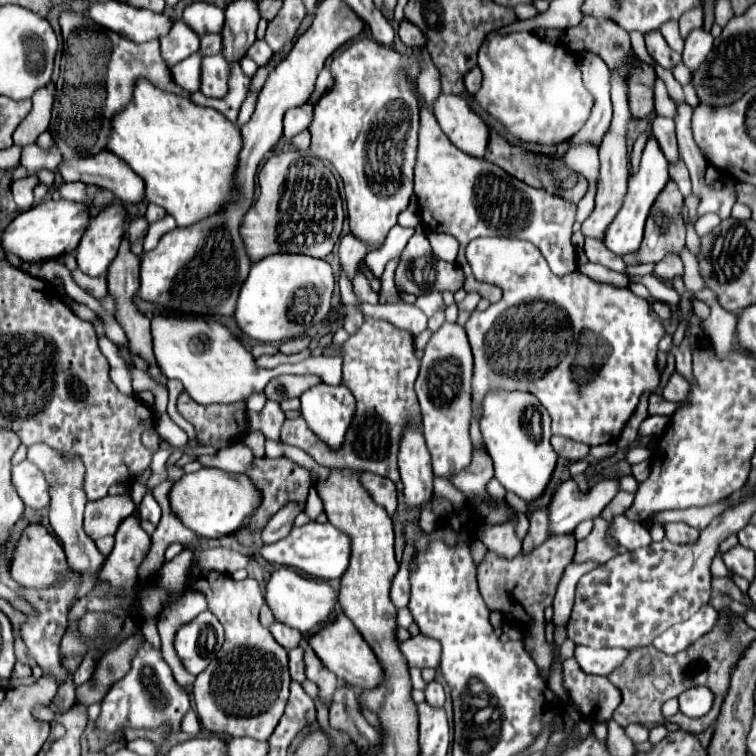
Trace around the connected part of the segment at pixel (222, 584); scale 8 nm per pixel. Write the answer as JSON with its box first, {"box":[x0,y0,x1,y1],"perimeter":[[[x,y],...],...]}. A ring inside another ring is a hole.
{"box":[191,568,289,740],"perimeter":[[[199,568],[191,570],[191,586],[201,590],[207,596],[209,610],[219,618],[225,628],[225,664],[211,664],[205,670],[205,678],[197,678],[193,686],[193,704],[203,728],[215,734],[227,736],[251,736],[255,740],[267,740],[277,722],[283,716],[287,698],[289,698],[289,672],[287,672],[287,650],[275,642],[271,632],[259,624],[259,610],[263,606],[263,590],[257,580],[245,578],[241,582],[231,580],[227,574],[207,572],[201,574]]]}

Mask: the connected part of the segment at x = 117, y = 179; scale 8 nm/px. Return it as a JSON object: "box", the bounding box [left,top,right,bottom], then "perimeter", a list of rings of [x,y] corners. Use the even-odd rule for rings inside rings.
{"box":[59,150,145,204],"perimeter":[[[109,150],[91,158],[61,162],[59,170],[65,182],[81,180],[85,184],[107,188],[121,202],[137,204],[145,200],[145,182],[141,182],[141,178],[137,178],[137,174],[133,174],[133,170],[129,170],[129,166]]]}

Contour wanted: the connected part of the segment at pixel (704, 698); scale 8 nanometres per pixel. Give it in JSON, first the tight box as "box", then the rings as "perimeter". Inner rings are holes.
{"box":[679,686,713,718],"perimeter":[[[693,686],[679,694],[679,710],[689,718],[701,718],[711,710],[713,692],[705,686]]]}

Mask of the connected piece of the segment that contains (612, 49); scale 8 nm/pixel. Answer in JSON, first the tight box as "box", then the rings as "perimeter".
{"box":[565,18,629,66],"perimeter":[[[583,18],[583,22],[565,32],[565,46],[581,46],[581,50],[593,50],[607,66],[621,66],[623,58],[629,58],[629,32],[613,22],[601,22],[597,18]]]}

